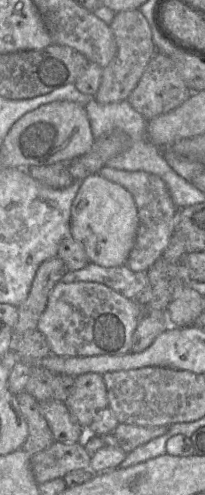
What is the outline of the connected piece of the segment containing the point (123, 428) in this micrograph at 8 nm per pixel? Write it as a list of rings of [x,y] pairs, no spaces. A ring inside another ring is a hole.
[[[121,424],[110,433],[101,435],[105,445],[122,449],[125,453],[133,451],[150,440],[164,435],[169,426],[142,427],[129,424]]]

